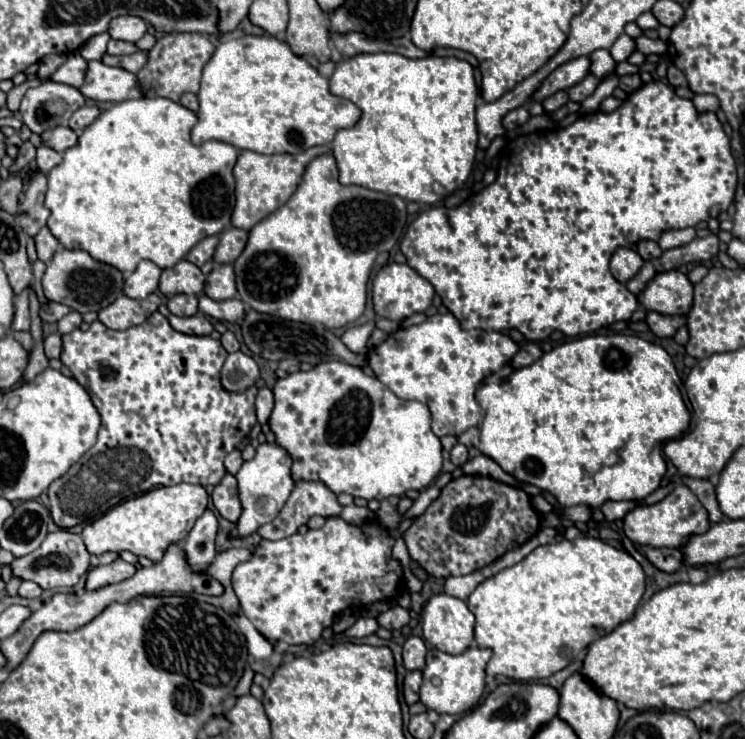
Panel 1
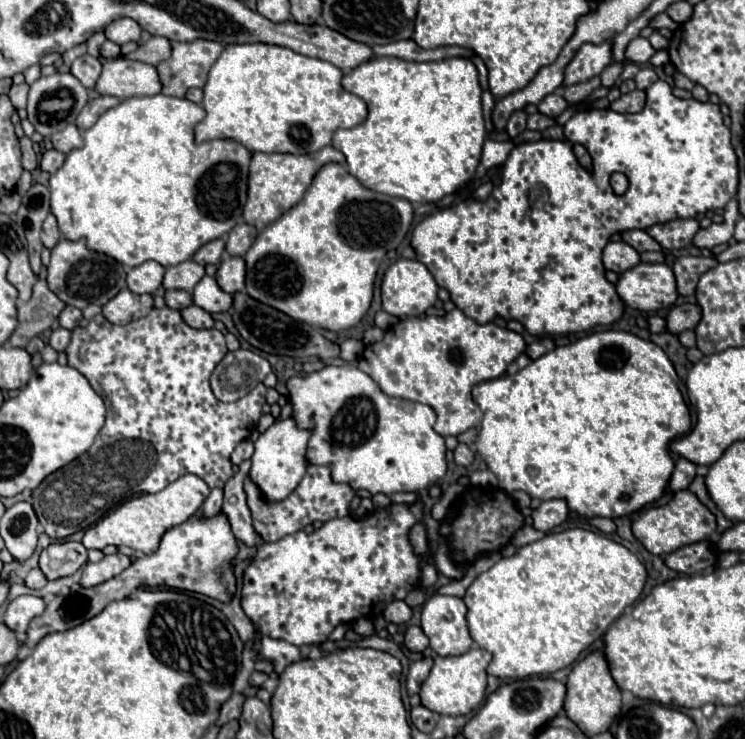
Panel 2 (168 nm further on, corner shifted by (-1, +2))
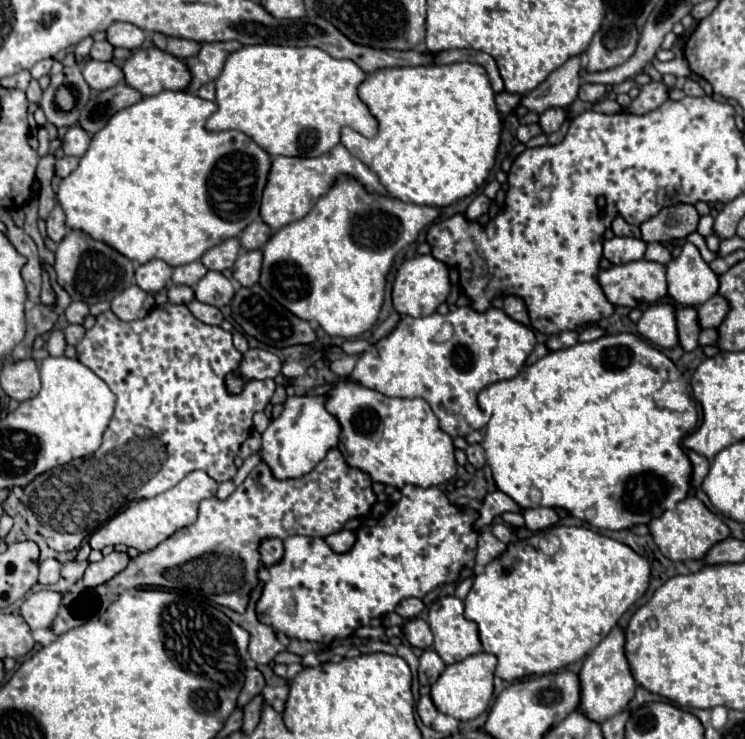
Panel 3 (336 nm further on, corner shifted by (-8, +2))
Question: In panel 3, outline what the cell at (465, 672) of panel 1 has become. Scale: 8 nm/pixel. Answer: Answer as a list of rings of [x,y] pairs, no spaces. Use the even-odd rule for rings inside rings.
[[[480,652],[472,654],[462,662],[446,666],[446,670],[440,674],[436,684],[432,684],[430,696],[434,706],[456,720],[472,720],[478,718],[490,704],[494,692],[494,668],[496,668],[496,656]]]

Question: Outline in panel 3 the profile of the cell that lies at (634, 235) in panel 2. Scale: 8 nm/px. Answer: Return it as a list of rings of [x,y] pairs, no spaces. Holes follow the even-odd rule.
[[[618,215],[612,222],[612,230],[616,236],[630,236],[630,238],[640,238],[640,228],[628,224],[624,218]]]

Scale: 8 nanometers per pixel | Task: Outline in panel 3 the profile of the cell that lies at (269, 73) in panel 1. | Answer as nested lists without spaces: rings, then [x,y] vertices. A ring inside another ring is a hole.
[[[256,44],[244,46],[226,58],[224,70],[216,80],[216,106],[218,110],[208,118],[206,128],[218,130],[240,130],[250,136],[272,156],[322,156],[340,142],[340,130],[350,126],[362,136],[376,136],[378,120],[370,114],[368,106],[360,100],[356,88],[366,74],[352,60],[336,60],[320,48],[304,46],[272,46]]]

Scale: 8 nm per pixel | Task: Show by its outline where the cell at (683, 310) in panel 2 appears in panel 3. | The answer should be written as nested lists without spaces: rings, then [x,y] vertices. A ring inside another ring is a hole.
[[[712,296],[708,302],[700,304],[696,310],[698,310],[698,322],[702,328],[716,328],[728,312],[728,302],[722,296]]]

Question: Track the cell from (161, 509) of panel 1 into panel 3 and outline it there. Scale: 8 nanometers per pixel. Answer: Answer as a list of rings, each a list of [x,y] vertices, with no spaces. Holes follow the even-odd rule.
[[[202,470],[190,472],[174,488],[170,488],[170,490],[166,490],[166,492],[154,496],[154,498],[136,500],[134,504],[124,508],[118,516],[108,520],[102,528],[98,528],[92,534],[90,546],[94,550],[102,550],[106,546],[124,544],[124,546],[136,548],[138,552],[150,552],[160,542],[164,542],[168,536],[172,536],[176,530],[180,530],[184,526],[190,526],[196,520],[196,516],[198,516],[200,500],[214,498],[216,490],[218,490],[218,482],[214,482],[206,472],[202,472]]]

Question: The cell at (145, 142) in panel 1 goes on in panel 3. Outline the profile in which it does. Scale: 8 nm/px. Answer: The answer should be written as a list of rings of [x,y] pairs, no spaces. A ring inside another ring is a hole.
[[[166,90],[166,92],[160,92],[158,96],[150,96],[150,98],[142,98],[140,102],[116,112],[116,116],[112,116],[108,120],[108,124],[96,132],[92,136],[92,142],[90,142],[90,148],[88,152],[80,158],[80,164],[78,168],[62,178],[60,186],[58,186],[58,202],[60,206],[64,208],[64,214],[66,214],[66,226],[72,228],[72,230],[82,230],[82,232],[88,232],[94,240],[104,240],[104,244],[108,244],[110,248],[116,248],[122,256],[128,256],[128,260],[136,262],[136,264],[146,264],[154,258],[160,258],[164,260],[166,264],[170,264],[172,268],[176,266],[182,266],[182,264],[190,264],[194,260],[200,260],[202,254],[228,240],[228,238],[236,238],[250,222],[258,220],[260,216],[260,198],[262,198],[262,190],[266,186],[266,178],[268,178],[268,170],[270,170],[270,156],[266,150],[262,150],[250,136],[246,136],[244,132],[238,132],[238,130],[226,130],[226,132],[208,132],[204,128],[206,120],[210,114],[214,114],[216,110],[216,104],[210,102],[210,100],[202,100],[200,96],[196,94],[188,94],[188,92],[172,92],[172,90]]]

